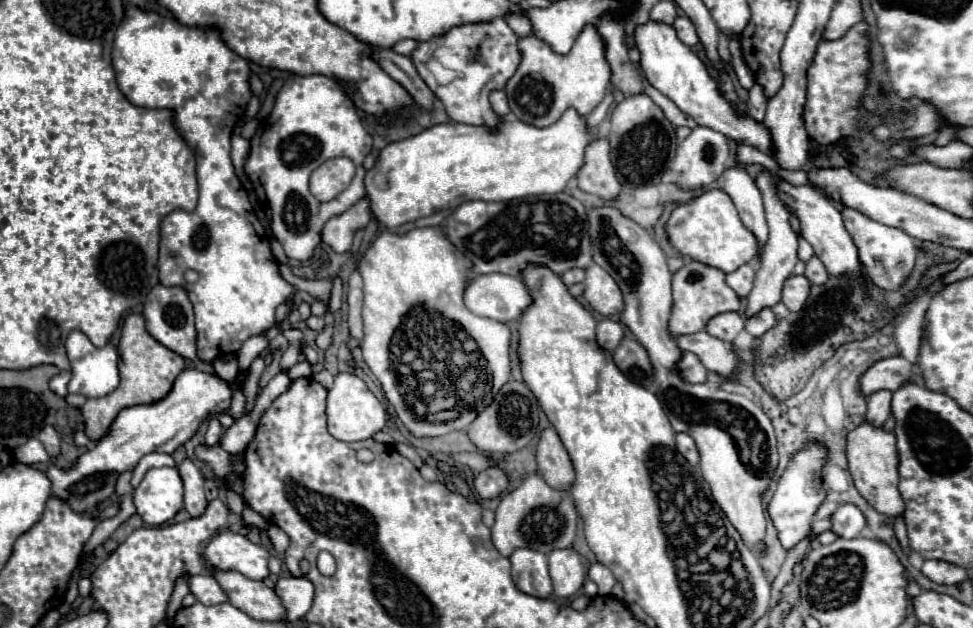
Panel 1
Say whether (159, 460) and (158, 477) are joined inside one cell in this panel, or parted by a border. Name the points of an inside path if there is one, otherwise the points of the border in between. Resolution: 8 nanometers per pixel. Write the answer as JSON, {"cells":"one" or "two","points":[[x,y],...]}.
{"cells":"two","points":[[136,487],[139,486],[141,480],[143,480],[143,478],[145,477],[145,474],[151,468],[176,467]]}

